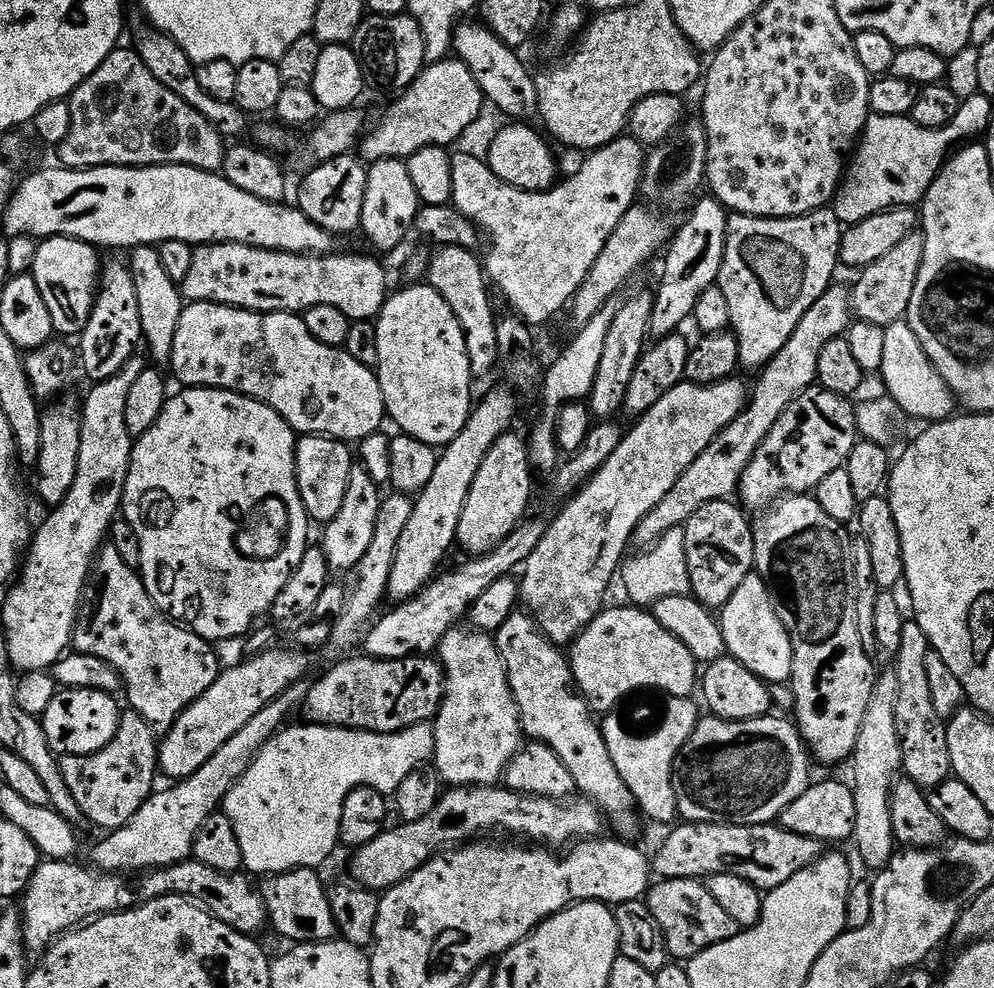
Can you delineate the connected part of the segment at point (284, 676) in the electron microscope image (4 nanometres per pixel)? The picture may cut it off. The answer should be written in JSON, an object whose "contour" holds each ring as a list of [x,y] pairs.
{"contour":[[[273,646],[267,652],[249,655],[249,660],[233,668],[225,667],[214,686],[210,686],[202,698],[186,706],[170,731],[163,733],[160,768],[169,776],[169,781],[179,782],[193,776],[199,768],[206,766],[206,762],[210,762],[210,758],[214,758],[219,748],[226,746],[226,742],[238,734],[238,730],[242,730],[242,726],[246,726],[246,722],[250,722],[250,718],[254,718],[254,714],[258,714],[258,710],[262,710],[262,706],[274,702],[274,698],[281,696],[291,684],[299,684],[305,679],[304,675],[312,664],[308,657],[311,655],[292,646],[280,647]]]}

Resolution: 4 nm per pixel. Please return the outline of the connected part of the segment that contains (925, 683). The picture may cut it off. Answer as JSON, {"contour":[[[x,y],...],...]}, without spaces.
{"contour":[[[905,619],[904,625],[902,626],[902,646],[898,646],[898,654],[894,657],[894,664],[896,664],[894,665],[894,671],[898,678],[898,714],[896,717],[898,718],[898,734],[900,735],[900,745],[902,746],[902,758],[904,759],[902,772],[907,779],[914,781],[919,788],[925,790],[931,790],[938,787],[944,780],[949,779],[949,777],[953,775],[952,763],[950,762],[950,746],[948,745],[948,725],[938,714],[938,710],[934,710],[934,701],[930,695],[930,681],[926,679],[926,654],[929,650],[930,645],[926,638],[926,634],[922,630],[922,626],[918,626],[915,619]]]}

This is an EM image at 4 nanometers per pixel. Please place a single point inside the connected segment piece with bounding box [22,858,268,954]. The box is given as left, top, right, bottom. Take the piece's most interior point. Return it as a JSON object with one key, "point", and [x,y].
{"point":[62,895]}

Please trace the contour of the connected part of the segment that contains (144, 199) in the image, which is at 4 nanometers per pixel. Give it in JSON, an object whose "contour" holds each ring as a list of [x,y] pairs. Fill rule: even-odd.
{"contour":[[[160,164],[157,168],[55,167],[56,168],[44,168],[41,172],[36,172],[33,176],[26,177],[25,180],[23,177],[23,179],[17,183],[16,192],[10,198],[8,208],[2,213],[5,232],[3,232],[3,235],[5,237],[31,236],[33,238],[47,238],[50,236],[65,236],[66,238],[81,240],[100,250],[105,250],[104,248],[125,248],[125,250],[147,248],[149,246],[159,246],[171,240],[177,240],[178,242],[186,242],[193,246],[202,244],[245,244],[246,246],[254,246],[255,248],[274,250],[275,252],[298,252],[301,254],[311,254],[313,256],[322,256],[333,251],[333,233],[327,232],[326,229],[318,226],[314,222],[310,222],[310,218],[306,218],[306,214],[302,214],[299,207],[291,206],[292,208],[287,208],[287,203],[284,202],[275,204],[274,202],[266,202],[262,198],[254,198],[254,194],[246,194],[246,190],[238,190],[238,186],[234,186],[222,174],[198,170],[197,168],[182,166],[181,164]]]}

